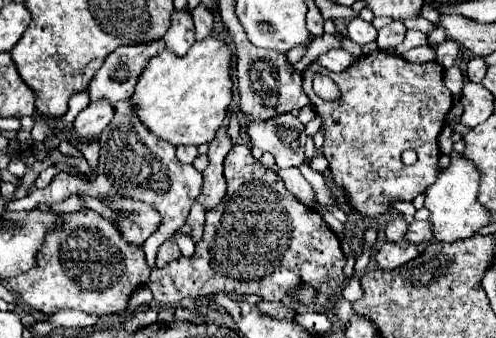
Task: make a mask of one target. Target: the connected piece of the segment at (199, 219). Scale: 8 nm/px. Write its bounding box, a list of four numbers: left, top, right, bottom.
[187,203,205,243]

